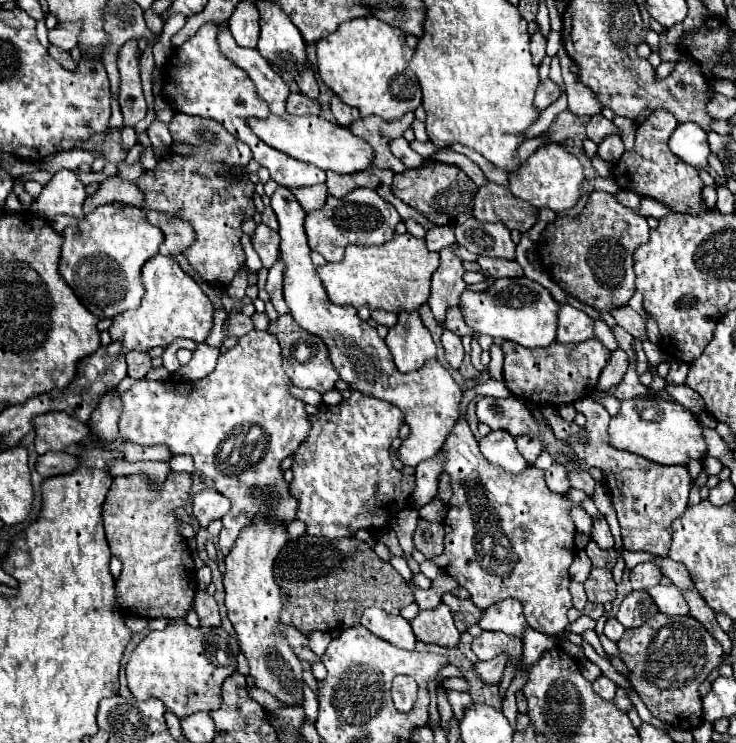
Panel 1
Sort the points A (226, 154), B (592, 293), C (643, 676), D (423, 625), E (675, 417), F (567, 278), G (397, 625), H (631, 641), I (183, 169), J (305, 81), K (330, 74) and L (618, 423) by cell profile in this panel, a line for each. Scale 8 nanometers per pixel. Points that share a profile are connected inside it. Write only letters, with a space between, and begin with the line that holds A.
A I
B F
C H
D
E L
G
J
K

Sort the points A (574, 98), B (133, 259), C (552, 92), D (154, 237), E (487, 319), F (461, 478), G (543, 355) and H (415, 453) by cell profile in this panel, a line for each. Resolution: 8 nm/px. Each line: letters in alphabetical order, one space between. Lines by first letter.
A
B D
C
E
F
G
H

